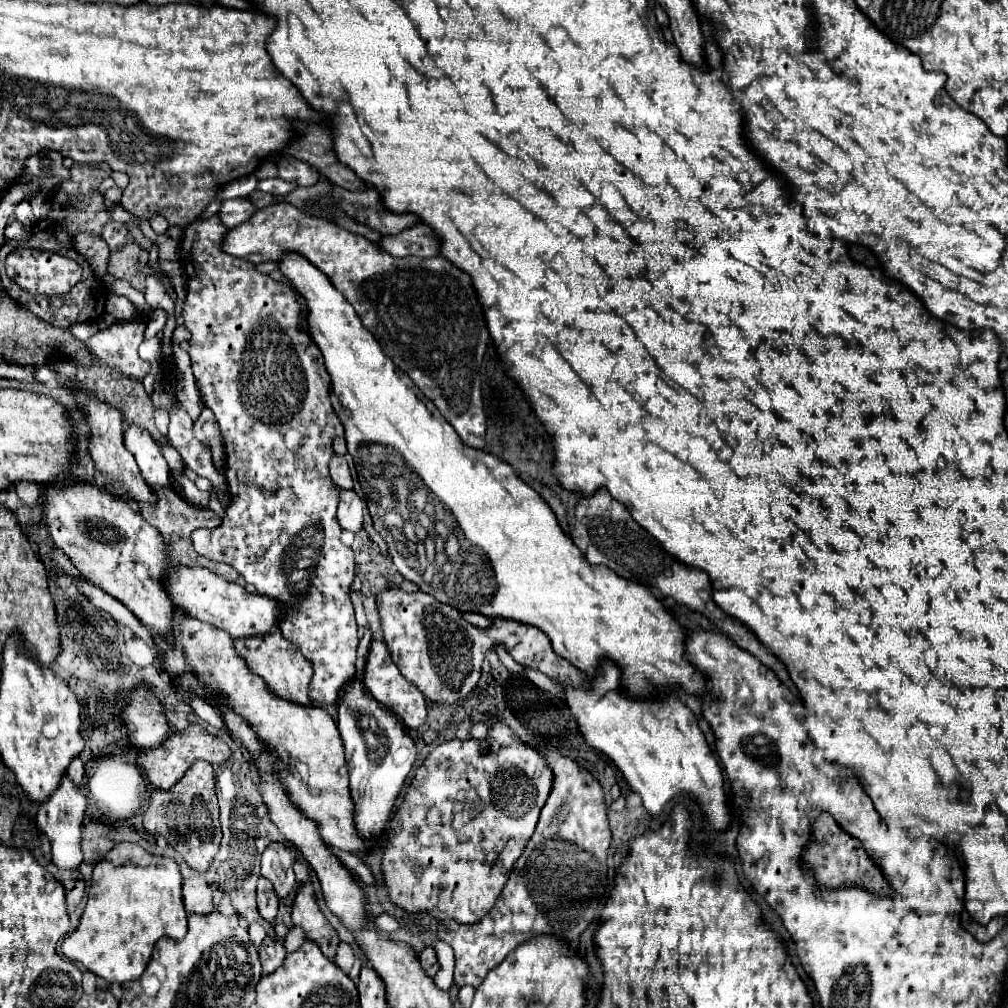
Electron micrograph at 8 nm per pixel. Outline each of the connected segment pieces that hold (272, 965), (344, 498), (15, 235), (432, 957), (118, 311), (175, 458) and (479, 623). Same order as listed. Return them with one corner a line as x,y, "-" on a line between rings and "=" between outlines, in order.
267,937
261,945
261,951
259,951
259,961
261,961
261,969
263,969
263,975
269,975
273,973
285,959
285,947
281,941
275,941
271,937
=
337,487
339,491
339,509
337,519
343,529
349,529
353,533
359,533
363,527
363,501
355,491
347,491
=
17,220
7,225
5,235
9,239
13,239
13,241
25,241
25,239
29,239
29,231
25,231
23,225
=
427,947
427,949
423,949
423,951
419,953
419,963
421,963
423,971
425,971
429,977
433,977
433,975
439,971
437,955
435,955
435,949
431,949
431,947
=
111,295
107,299
105,311
117,319
133,319
133,315
137,315
135,305
127,297
117,297
117,295
=
163,445
161,447
161,451
163,451
163,457
167,459
167,463
169,463
169,467
173,469
173,471
181,471
181,455
179,455
179,451
173,447
173,445
=
463,613
463,617
465,617
467,622
480,628
487,628
492,624
492,619
479,613

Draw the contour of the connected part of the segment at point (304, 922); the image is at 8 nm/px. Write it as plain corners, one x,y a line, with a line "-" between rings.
309,881
303,883
301,891
295,897
291,919
293,919
295,927
301,927
305,931
309,941
319,945
319,949
323,951
323,955
329,961
335,959
337,945
339,945
337,931
329,925
325,915
319,911
319,907
317,907
317,903
313,899
313,887
311,887

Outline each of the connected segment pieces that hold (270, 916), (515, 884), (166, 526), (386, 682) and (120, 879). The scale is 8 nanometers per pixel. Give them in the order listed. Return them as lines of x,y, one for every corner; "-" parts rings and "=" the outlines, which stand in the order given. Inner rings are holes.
261,877
261,879
259,879
259,885
257,885
257,909
259,909
261,917
263,917
269,925
275,923
277,907
279,907
277,895
273,895
273,889
269,887
269,881
=
541,743
539,753
545,757
547,765
553,771
553,787
549,793
547,803
541,809
541,817
533,837
529,839
527,847
523,849
521,857
515,861
513,871
505,883
505,889
497,897
489,915
473,924
463,924
449,919
447,923
439,923
437,939
451,945
455,951
455,985
471,985
479,987
487,973
495,969
517,945
529,941
537,935
551,935
559,937
567,943
573,943
587,925
597,917
599,903
587,903
587,897
593,897
595,891
605,889
607,879
607,853
611,845
611,831
607,821
607,807
605,795
597,779
588,770
580,767
569,757
563,757
555,747
=
149,485
149,487
153,491
153,495
157,497
157,503
143,503
143,501
135,501
135,503
139,505
139,513
143,515
143,519
147,519
147,523
151,523
161,533
163,541
169,545
169,559
188,567
193,567
197,563
199,567
207,567
207,569
219,573
219,563
203,559
199,555
194,559
195,551
191,545
191,531
199,528
219,527
222,523
219,515
215,511
211,511
209,507
193,507
177,491
173,491
173,487
161,487
161,485
=
373,641
371,643
371,651
367,657
367,667
365,667
365,677
363,683
367,687
367,691
389,711
393,711
411,731
417,731
427,717
427,703
423,693
417,687
411,687
411,683
399,673
397,665
391,661
391,655
385,647
383,641
=
119,843
93,867
91,889
79,927
69,933
61,945
61,951
71,961
83,965
87,971
103,977
107,983
127,983
139,979
145,971
151,951
157,939
171,937
183,939
187,933
187,913
181,899
181,873
173,859
155,857
137,843

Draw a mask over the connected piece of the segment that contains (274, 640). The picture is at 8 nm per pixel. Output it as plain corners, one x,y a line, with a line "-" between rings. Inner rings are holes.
273,631
269,635
241,637
241,639
235,639
233,643
235,643
237,653
247,661
247,667
255,675
263,677
269,683
269,687
273,689
275,695
279,695
281,699
293,701
293,703
301,703
301,705
309,703
307,687
311,683
311,673
313,673
311,667
309,667
309,661
279,631

